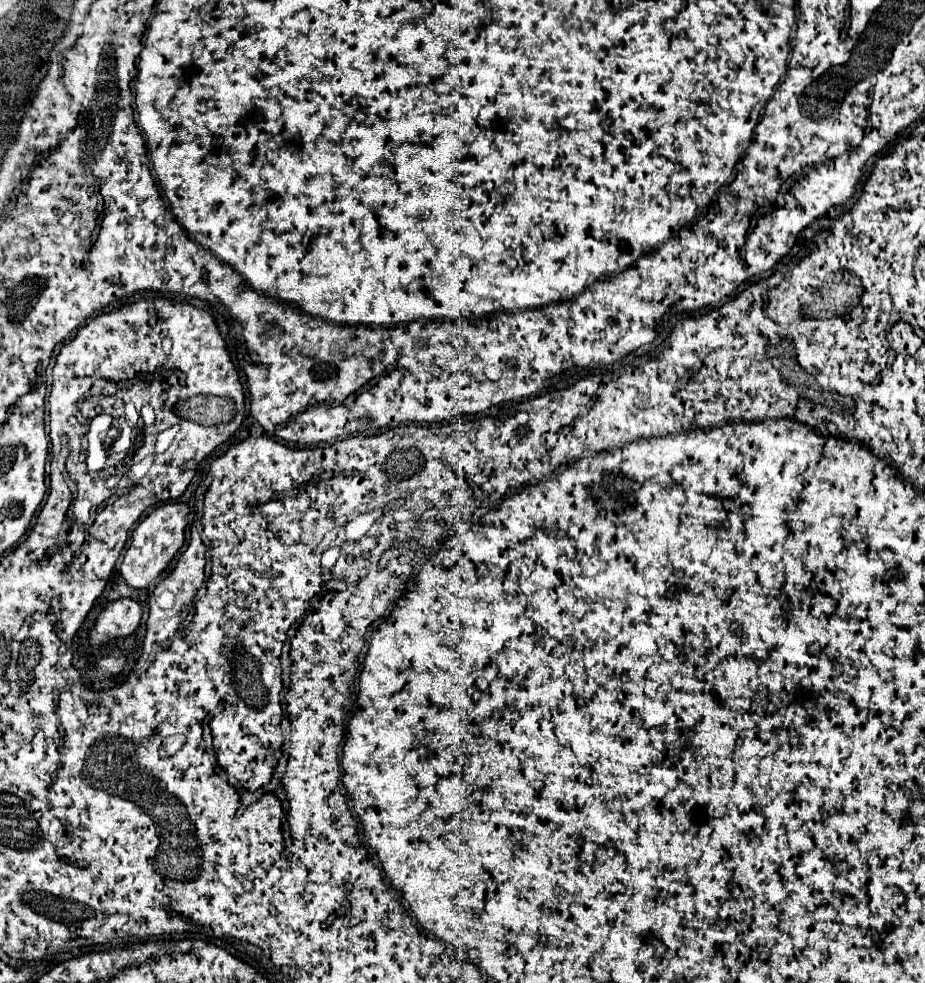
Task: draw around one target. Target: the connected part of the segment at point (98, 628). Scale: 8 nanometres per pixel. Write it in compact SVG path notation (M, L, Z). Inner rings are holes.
M118 599L110 603L100 617L96 619L94 627L90 629L90 645L102 647L112 643L118 637L126 637L136 631L142 619L142 609L132 599Z

